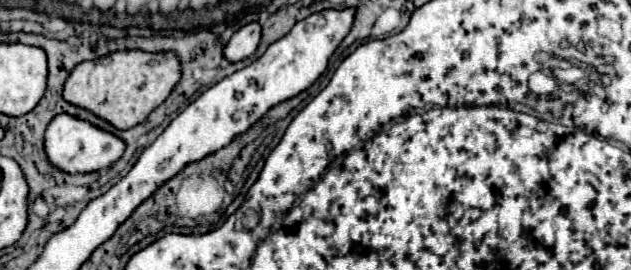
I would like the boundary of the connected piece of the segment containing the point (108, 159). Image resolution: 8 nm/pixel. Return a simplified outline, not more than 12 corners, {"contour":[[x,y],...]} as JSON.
{"contour":[[59,114],[45,132],[47,160],[67,174],[111,168],[125,144]]}

